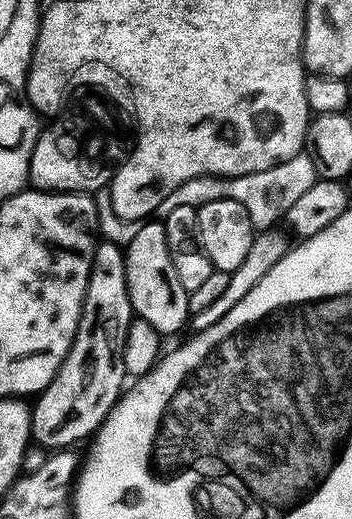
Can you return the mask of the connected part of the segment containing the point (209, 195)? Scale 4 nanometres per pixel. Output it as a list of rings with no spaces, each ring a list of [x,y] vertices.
[[[301,151],[298,155],[294,155],[266,171],[247,173],[241,177],[186,179],[181,185],[174,187],[174,191],[170,191],[170,195],[166,195],[166,199],[162,199],[159,212],[167,215],[177,211],[185,211],[184,209],[195,211],[201,209],[206,203],[214,203],[218,199],[229,197],[242,203],[242,207],[246,207],[246,211],[250,211],[253,230],[263,231],[273,228],[279,222],[276,221],[279,217],[280,220],[287,218],[290,207],[294,207],[294,203],[306,191],[310,191],[310,187],[314,187],[317,180],[314,163],[309,159],[307,152]]]

